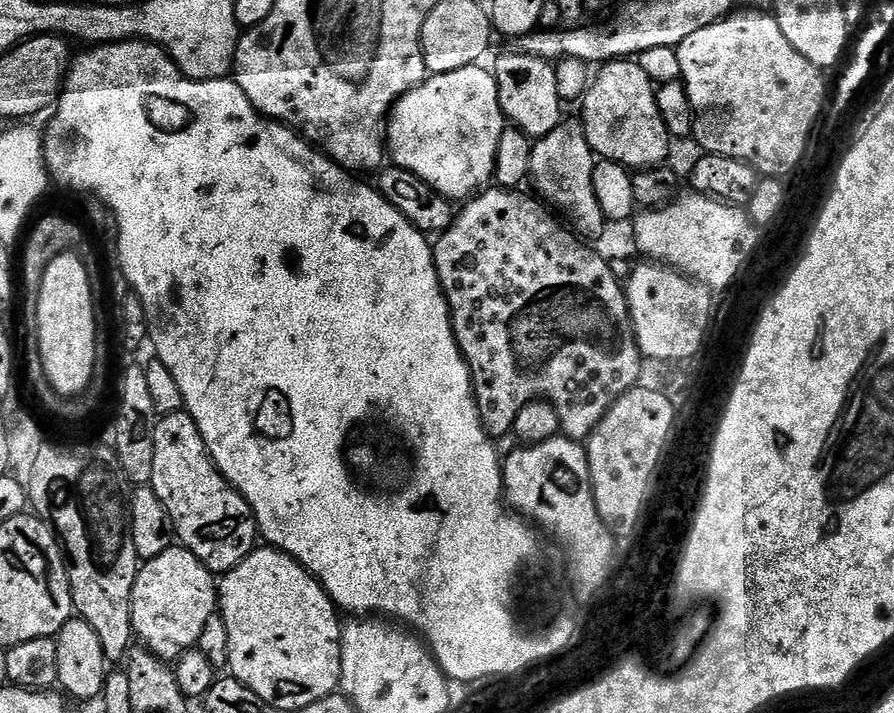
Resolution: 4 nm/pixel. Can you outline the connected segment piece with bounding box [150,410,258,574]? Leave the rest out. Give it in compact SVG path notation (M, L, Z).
M187 410L161 416L156 421L150 487L170 514L175 539L212 573L223 574L238 567L257 547L258 529L252 508L217 470L198 426Z

